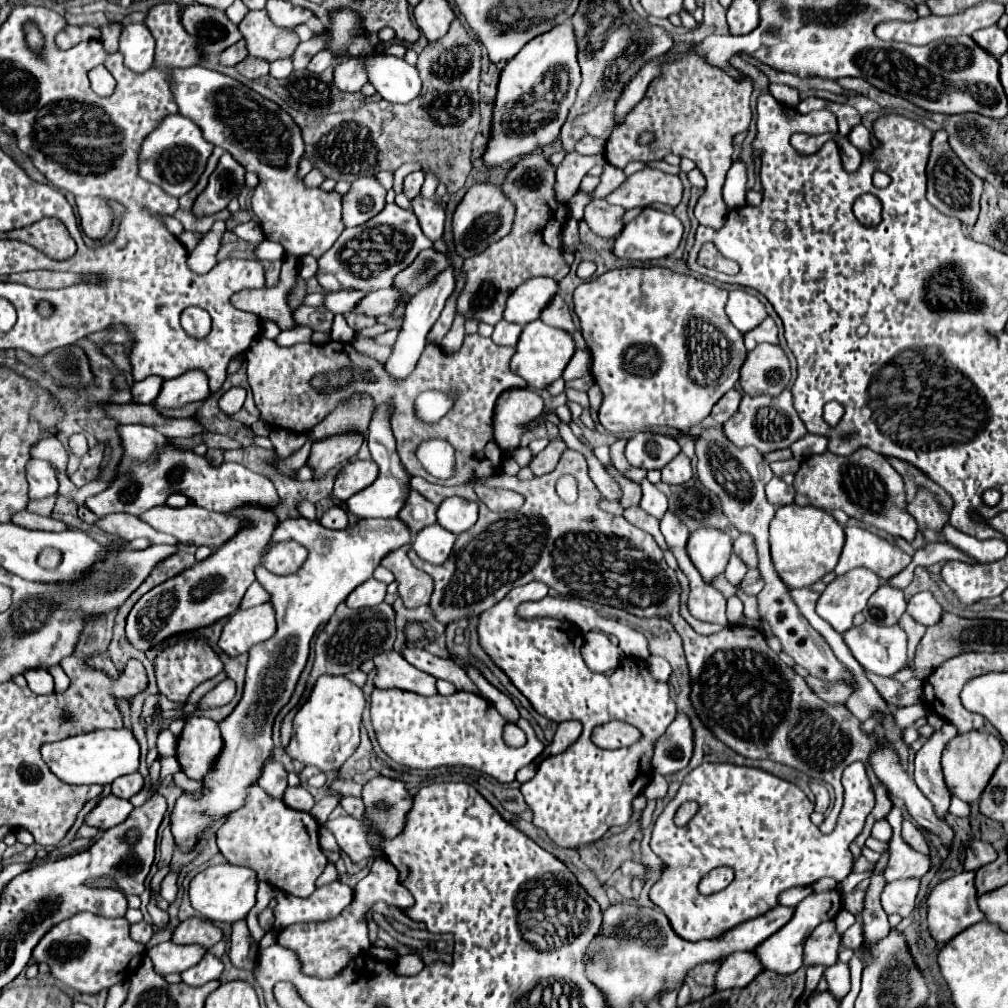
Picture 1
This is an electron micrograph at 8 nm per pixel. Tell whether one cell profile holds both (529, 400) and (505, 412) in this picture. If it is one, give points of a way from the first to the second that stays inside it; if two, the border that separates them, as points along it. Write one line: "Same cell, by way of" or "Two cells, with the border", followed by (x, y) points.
Same cell, by way of (517, 402)

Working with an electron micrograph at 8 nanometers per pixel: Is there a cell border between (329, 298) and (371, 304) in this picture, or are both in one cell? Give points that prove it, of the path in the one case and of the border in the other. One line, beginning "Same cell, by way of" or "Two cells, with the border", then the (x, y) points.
Two cells, with the border (349, 313), (362, 300), (362, 297), (364, 297), (364, 295), (367, 294)

